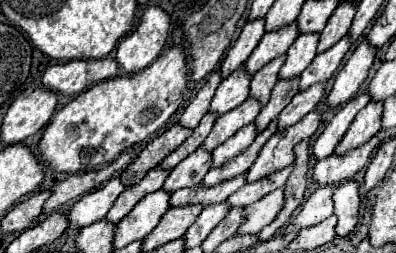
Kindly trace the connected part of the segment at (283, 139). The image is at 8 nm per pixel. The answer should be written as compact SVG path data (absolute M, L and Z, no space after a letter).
M312 110L298 124L292 124L284 130L276 130L276 134L264 144L260 156L248 170L248 182L256 182L270 172L286 168L294 162L294 146L306 138L310 138L322 122L322 114Z

